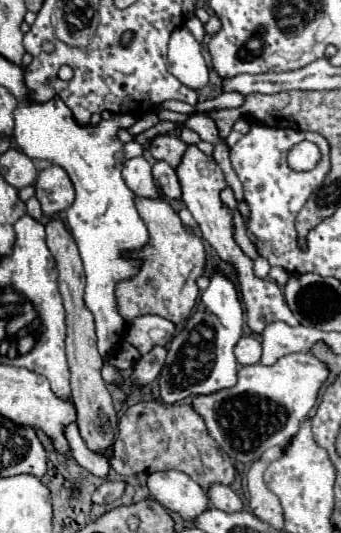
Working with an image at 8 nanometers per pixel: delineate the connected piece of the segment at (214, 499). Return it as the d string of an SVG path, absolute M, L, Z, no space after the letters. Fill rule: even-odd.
M215 484L215 486L209 486L207 490L207 496L209 496L209 506L213 508L219 508L223 512L239 512L243 510L243 502L237 498L237 494L225 486L225 484Z

